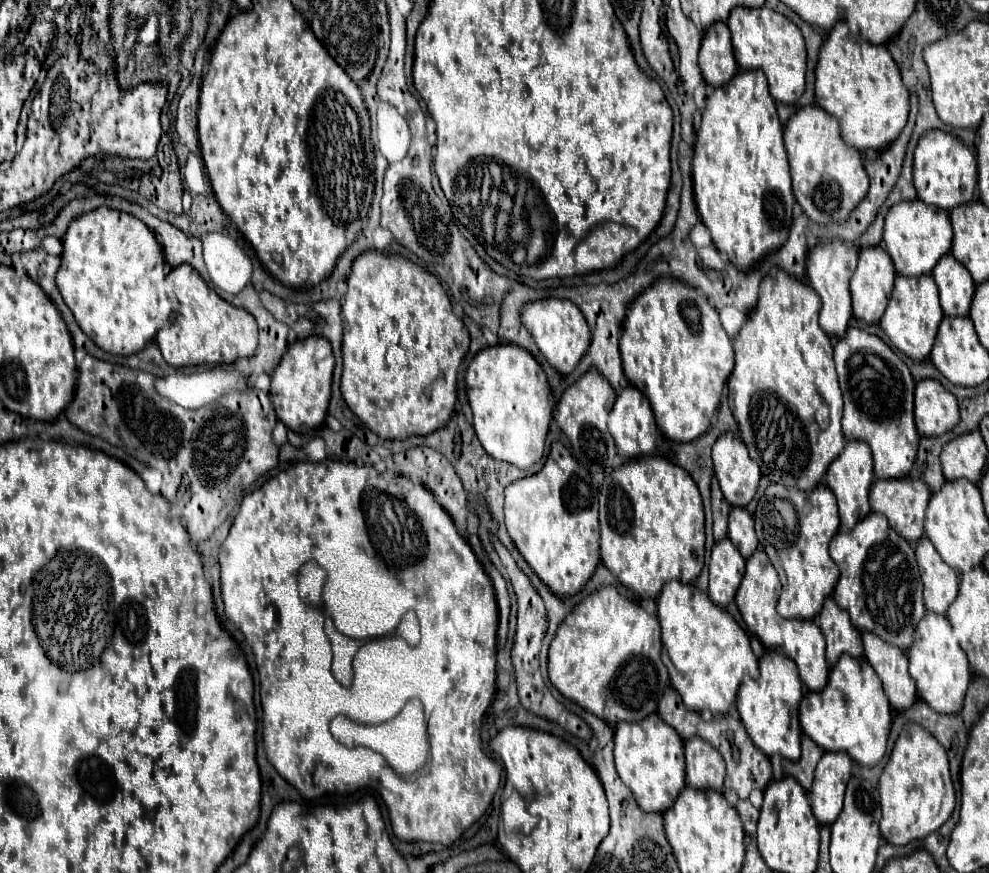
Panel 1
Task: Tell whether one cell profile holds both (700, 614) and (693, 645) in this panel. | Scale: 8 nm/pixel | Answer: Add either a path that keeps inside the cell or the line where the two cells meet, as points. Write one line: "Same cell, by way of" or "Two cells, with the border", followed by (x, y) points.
Same cell, by way of (700, 632)

